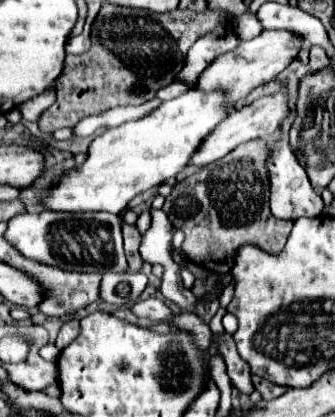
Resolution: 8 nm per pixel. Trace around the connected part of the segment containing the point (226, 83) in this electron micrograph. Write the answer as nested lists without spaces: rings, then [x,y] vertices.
[[[264,30],[254,40],[240,44],[236,50],[218,56],[200,76],[196,88],[202,92],[224,92],[226,104],[232,110],[242,98],[246,98],[256,86],[276,78],[298,54],[298,40],[286,30]]]

